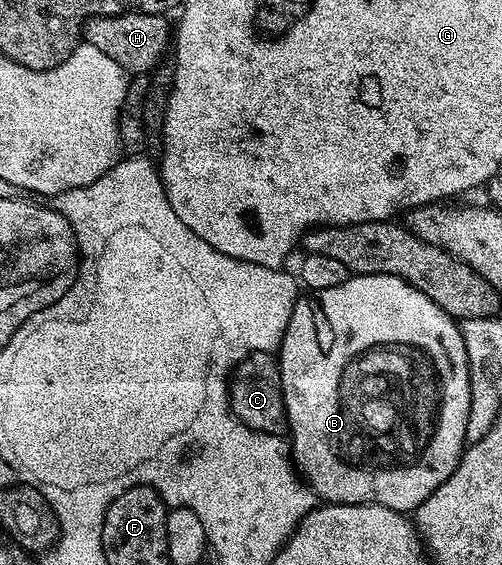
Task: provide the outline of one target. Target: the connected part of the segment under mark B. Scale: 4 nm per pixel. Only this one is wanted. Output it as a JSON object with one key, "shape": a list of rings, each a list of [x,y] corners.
{"shape":[[[354,274],[335,288],[305,292],[298,297],[291,312],[291,320],[279,347],[281,363],[281,387],[285,411],[289,421],[287,431],[291,443],[291,457],[297,473],[306,486],[322,503],[335,506],[385,506],[398,512],[413,512],[417,507],[455,472],[461,455],[466,449],[465,429],[467,412],[471,408],[471,380],[467,348],[463,344],[460,325],[435,300],[431,300],[419,288],[407,284],[399,276],[390,274]]]}

